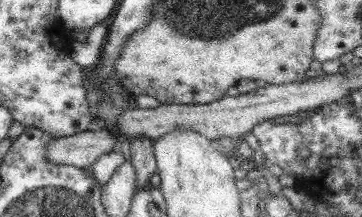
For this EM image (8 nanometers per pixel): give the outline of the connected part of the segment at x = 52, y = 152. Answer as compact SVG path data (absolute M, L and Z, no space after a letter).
M90 127L71 136L47 141L45 160L82 169L93 164L101 154L116 150L117 145L115 136L105 128Z

